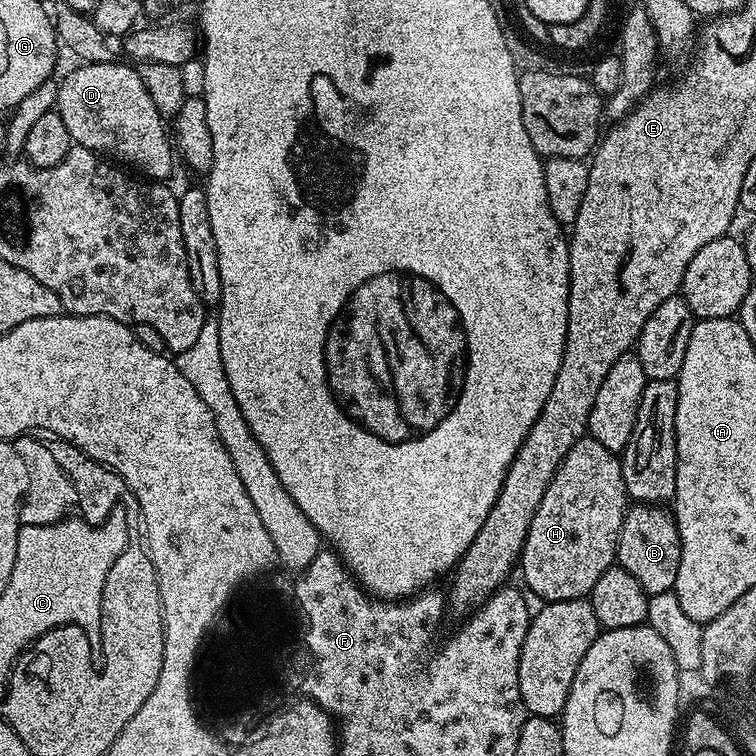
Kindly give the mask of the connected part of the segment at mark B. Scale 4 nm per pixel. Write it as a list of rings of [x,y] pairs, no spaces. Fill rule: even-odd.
[[[633,503],[624,513],[615,563],[625,568],[649,597],[673,591],[680,565],[680,531],[675,515],[658,504]]]

